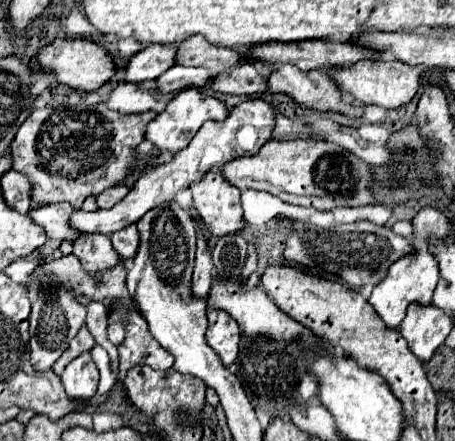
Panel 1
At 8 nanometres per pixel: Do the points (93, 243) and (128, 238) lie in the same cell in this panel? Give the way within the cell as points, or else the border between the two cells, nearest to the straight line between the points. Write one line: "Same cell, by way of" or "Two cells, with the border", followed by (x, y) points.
Two cells, with the border (109, 236), (112, 246), (114, 247), (114, 250), (119, 254), (119, 257), (121, 257), (121, 259)

